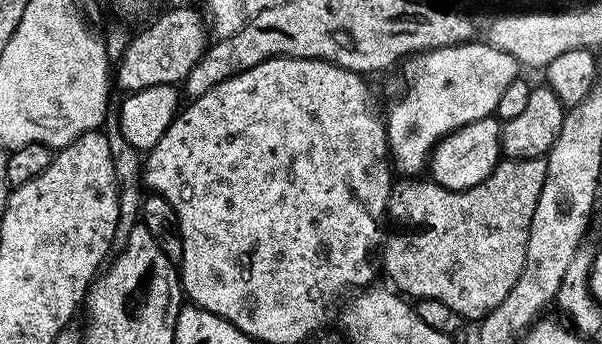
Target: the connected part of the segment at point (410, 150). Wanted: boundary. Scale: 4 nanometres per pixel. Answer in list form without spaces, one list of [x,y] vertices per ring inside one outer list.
[[[490,42],[475,44],[455,44],[452,48],[435,48],[431,52],[422,53],[408,59],[402,65],[403,80],[407,85],[399,96],[399,101],[385,114],[385,127],[387,130],[387,147],[394,167],[403,171],[407,178],[415,178],[424,171],[428,163],[431,150],[443,137],[448,136],[453,130],[465,126],[469,122],[484,120],[492,115],[500,100],[505,94],[505,88],[514,80],[520,79],[521,65],[513,58],[513,54],[505,54],[505,50],[497,50]]]

